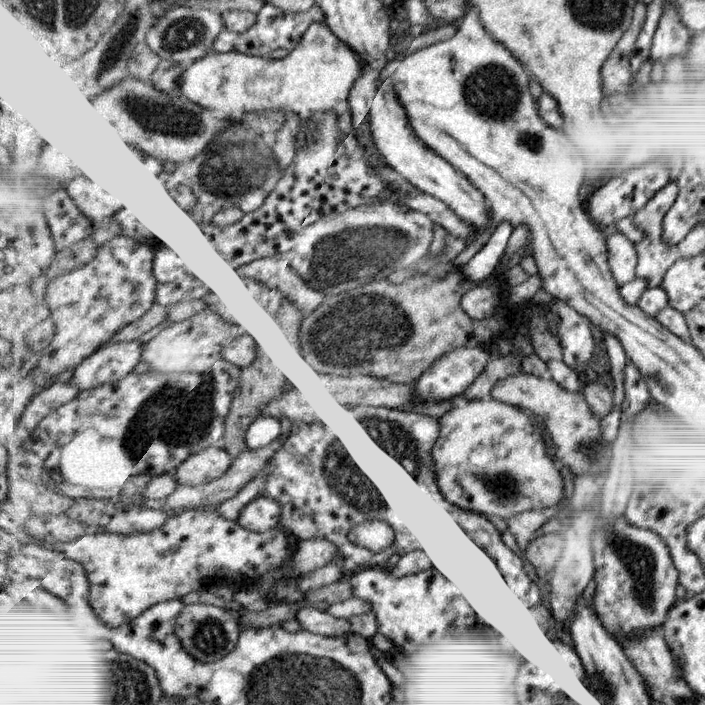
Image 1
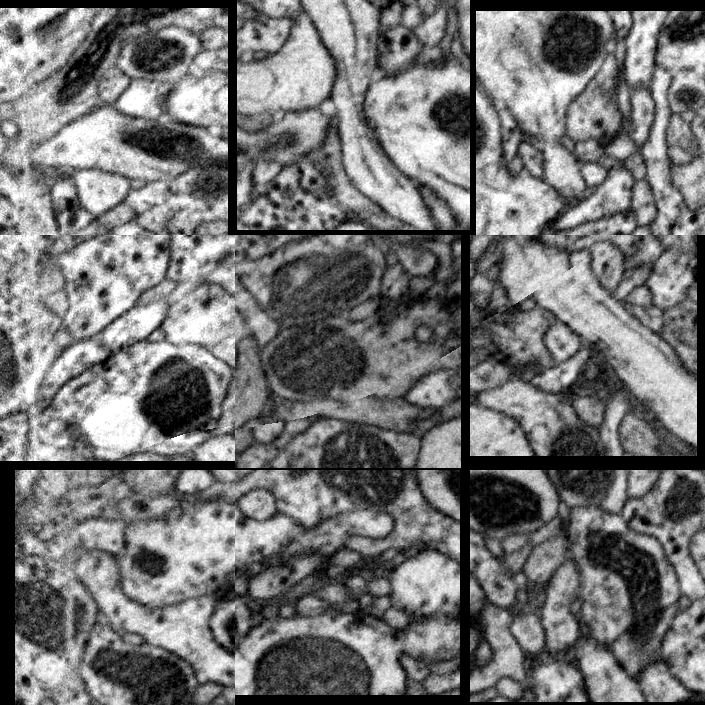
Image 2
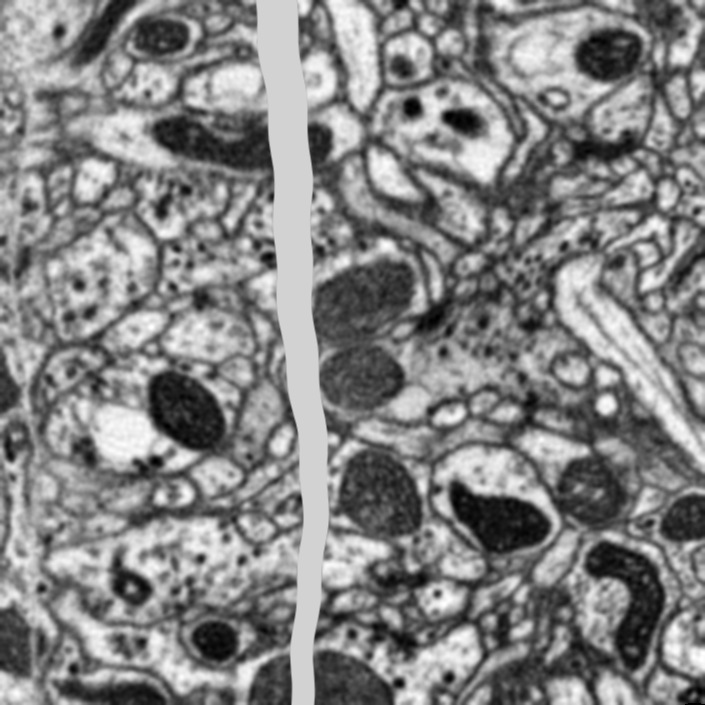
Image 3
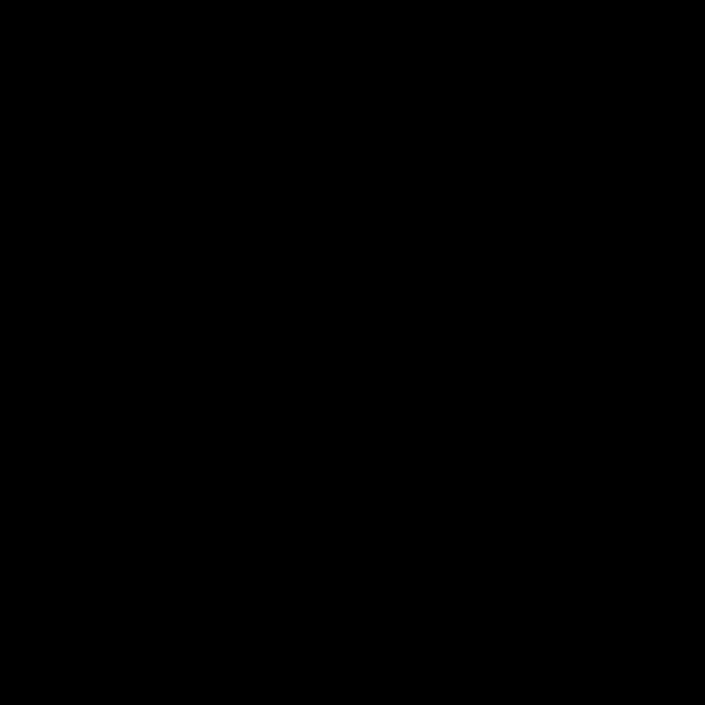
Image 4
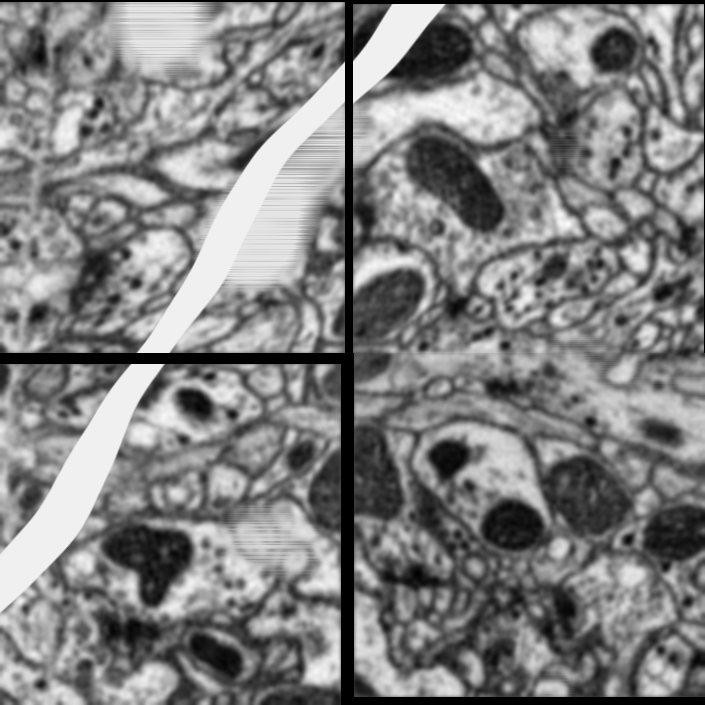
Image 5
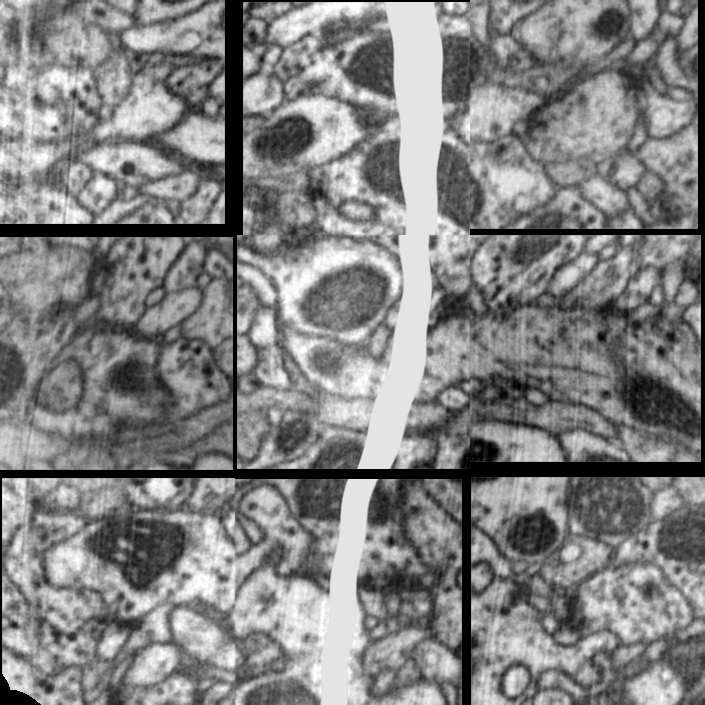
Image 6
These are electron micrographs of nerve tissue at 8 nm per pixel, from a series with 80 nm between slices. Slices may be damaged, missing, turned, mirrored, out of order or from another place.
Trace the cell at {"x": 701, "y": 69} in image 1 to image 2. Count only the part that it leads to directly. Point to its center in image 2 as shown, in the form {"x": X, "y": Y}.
{"x": 689, "y": 90}

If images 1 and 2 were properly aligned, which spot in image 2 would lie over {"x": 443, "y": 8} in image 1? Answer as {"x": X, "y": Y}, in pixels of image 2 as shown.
{"x": 415, "y": 29}

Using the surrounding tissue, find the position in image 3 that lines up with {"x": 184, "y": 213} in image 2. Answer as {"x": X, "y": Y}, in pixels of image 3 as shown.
{"x": 173, "y": 205}

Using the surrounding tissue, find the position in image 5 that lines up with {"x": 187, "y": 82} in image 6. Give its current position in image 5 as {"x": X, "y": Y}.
{"x": 200, "y": 114}

